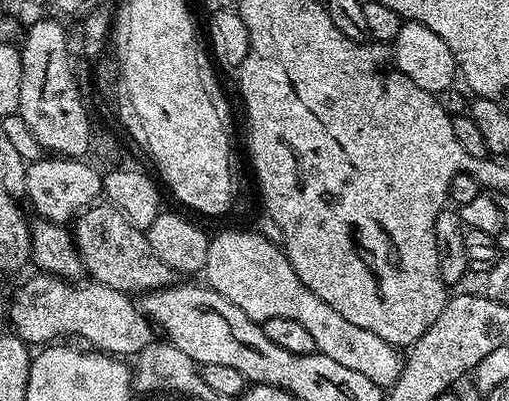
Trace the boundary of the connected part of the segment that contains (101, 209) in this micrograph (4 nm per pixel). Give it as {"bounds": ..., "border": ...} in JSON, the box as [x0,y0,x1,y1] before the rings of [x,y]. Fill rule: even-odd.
{"bounds":[71,201,174,293],"border":[[[101,201],[82,211],[71,227],[72,240],[76,244],[78,256],[84,267],[84,274],[94,283],[102,283],[116,291],[126,293],[148,293],[168,287],[174,282],[174,272],[170,271],[151,249],[145,231],[131,225],[119,209]]]}

